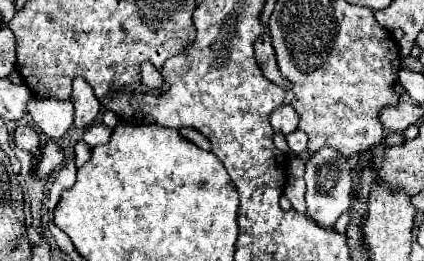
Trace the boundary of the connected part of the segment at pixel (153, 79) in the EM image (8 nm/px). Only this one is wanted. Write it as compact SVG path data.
M143 62L141 64L141 82L149 88L159 88L163 84L163 78L161 78L161 72L151 62Z

